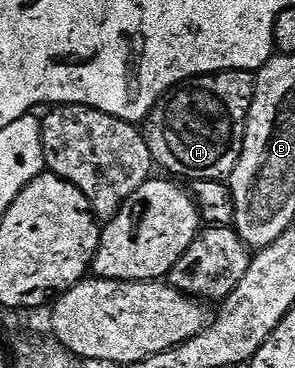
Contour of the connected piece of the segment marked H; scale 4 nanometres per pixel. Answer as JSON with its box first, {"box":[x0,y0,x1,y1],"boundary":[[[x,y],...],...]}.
{"box":[146,71,256,180],"boundary":[[[251,71],[201,75],[175,88],[163,100],[159,110],[146,120],[146,138],[153,164],[164,170],[161,172],[181,180],[227,180],[240,160],[246,121],[255,92],[256,75]]]}

